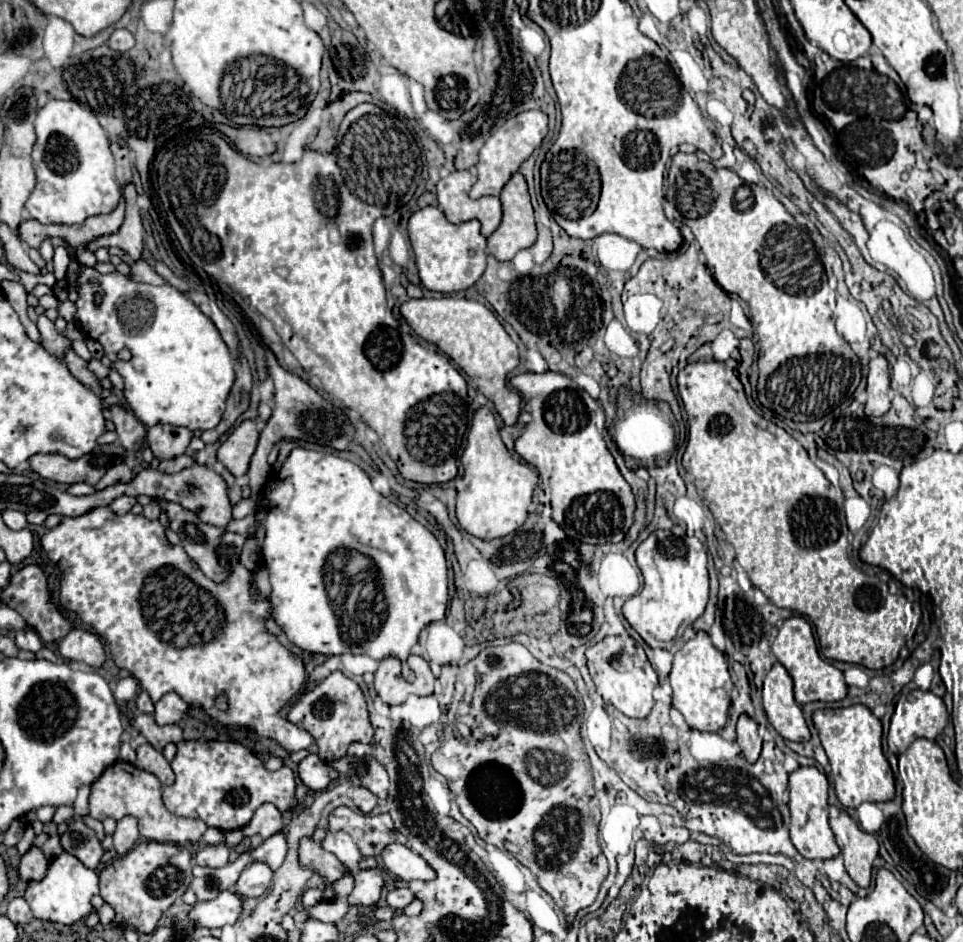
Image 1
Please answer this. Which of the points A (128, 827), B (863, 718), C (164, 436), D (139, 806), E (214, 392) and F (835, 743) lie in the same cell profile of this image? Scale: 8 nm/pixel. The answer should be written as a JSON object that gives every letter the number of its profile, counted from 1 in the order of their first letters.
{"A":1,"B":2,"C":3,"D":4,"E":5,"F":2}

